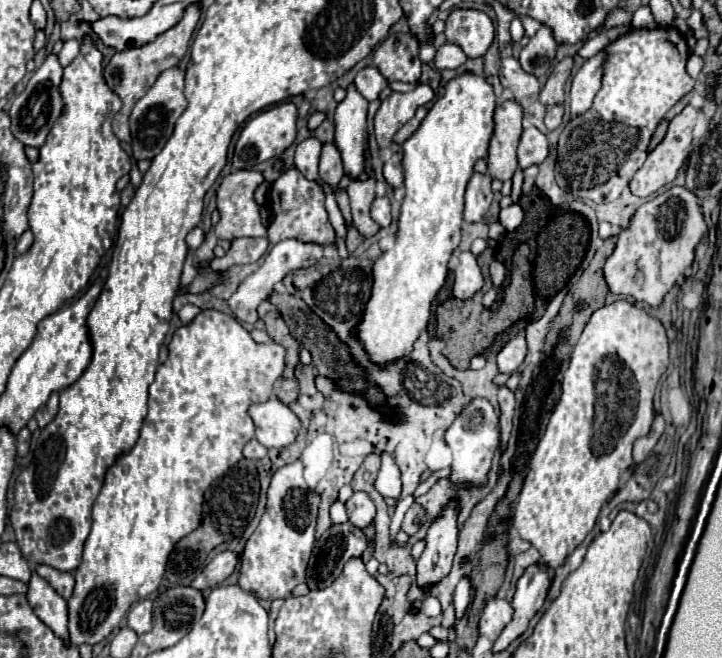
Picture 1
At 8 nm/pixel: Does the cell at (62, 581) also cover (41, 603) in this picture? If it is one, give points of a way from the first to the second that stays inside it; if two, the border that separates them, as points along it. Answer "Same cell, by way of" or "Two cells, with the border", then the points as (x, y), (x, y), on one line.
Two cells, with the border (34, 567), (36, 572), (45, 581), (48, 581), (48, 584), (67, 601)

